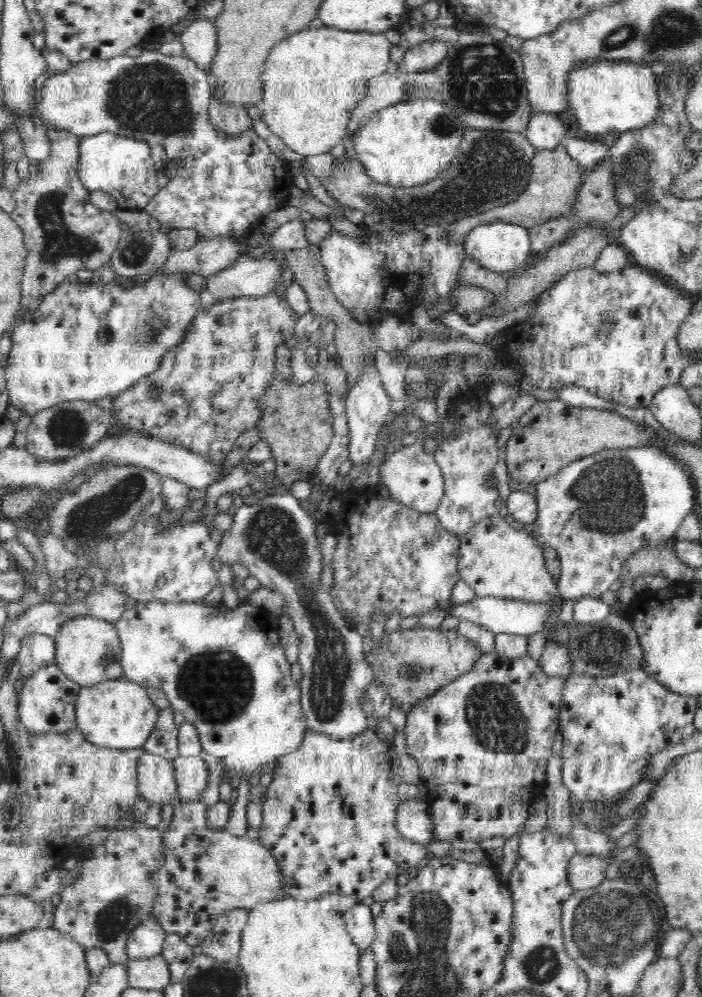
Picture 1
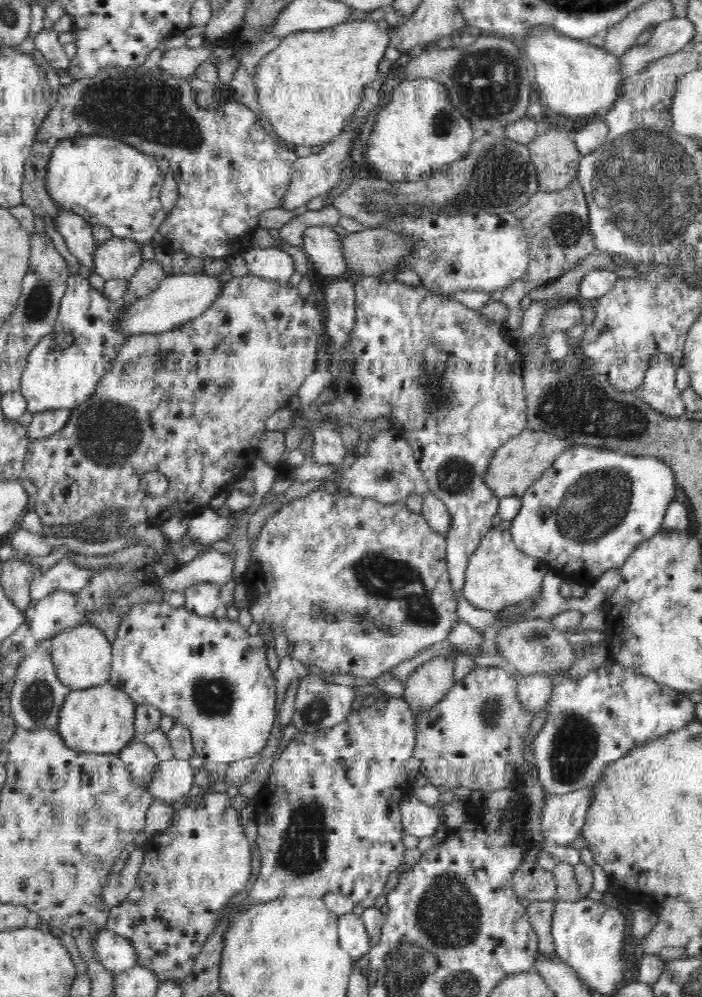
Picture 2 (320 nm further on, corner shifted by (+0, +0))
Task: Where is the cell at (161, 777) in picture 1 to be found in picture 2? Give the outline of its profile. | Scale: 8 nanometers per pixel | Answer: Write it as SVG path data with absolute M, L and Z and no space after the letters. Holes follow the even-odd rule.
M142 739L130 741L119 750L122 763L128 766L132 781L139 786L150 786L160 760Z

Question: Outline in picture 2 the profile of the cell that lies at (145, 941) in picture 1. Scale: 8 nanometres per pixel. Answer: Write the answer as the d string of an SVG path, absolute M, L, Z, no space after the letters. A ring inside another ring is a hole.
M102 930L93 940L93 952L97 960L108 972L124 972L137 964L133 944L115 932Z

